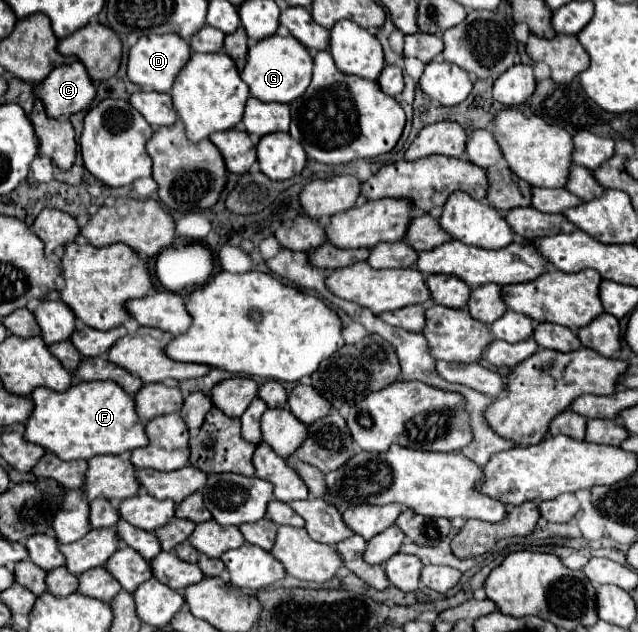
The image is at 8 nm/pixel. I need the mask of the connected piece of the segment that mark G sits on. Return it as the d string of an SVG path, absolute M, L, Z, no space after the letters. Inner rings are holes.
M271 35L261 41L257 41L253 47L249 47L247 55L247 65L241 71L241 79L249 85L249 91L255 99L259 101L281 101L289 103L303 95L303 91L311 83L311 69L313 69L313 59L295 37L287 35Z

